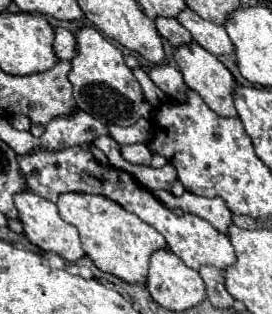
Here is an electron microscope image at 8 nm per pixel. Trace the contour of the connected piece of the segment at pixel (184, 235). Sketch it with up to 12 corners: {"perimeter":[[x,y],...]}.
{"perimeter":[[88,146],[18,156],[26,190],[100,194],[156,228],[192,270],[236,262],[226,234],[176,216]]}

